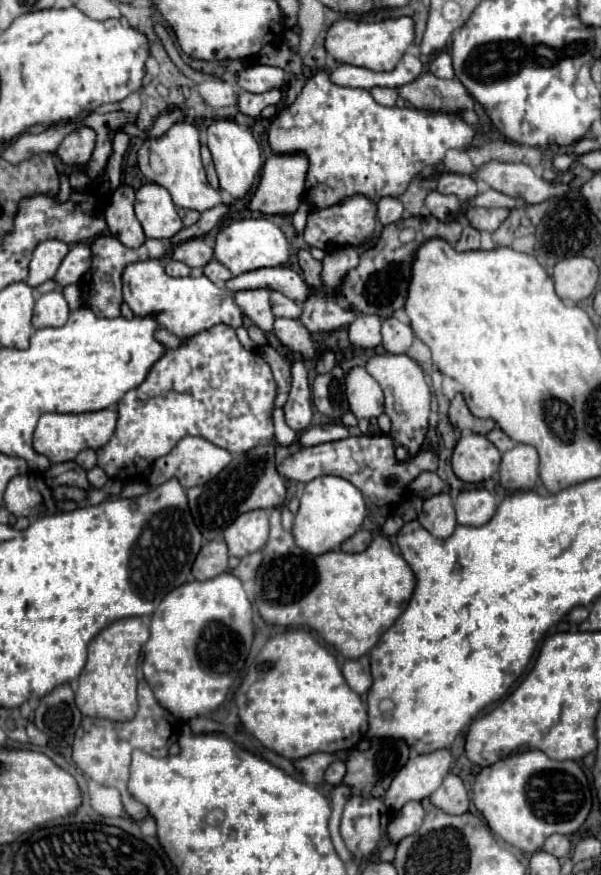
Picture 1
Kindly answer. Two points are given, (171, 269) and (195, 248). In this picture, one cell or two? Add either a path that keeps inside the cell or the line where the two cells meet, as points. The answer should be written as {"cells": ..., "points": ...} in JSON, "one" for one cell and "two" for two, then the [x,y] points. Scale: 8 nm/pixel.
{"cells":"two","points":[[169,256],[172,259],[175,259],[176,261],[181,261],[182,263],[185,263],[186,265],[188,265],[188,267],[193,267],[197,272]]}

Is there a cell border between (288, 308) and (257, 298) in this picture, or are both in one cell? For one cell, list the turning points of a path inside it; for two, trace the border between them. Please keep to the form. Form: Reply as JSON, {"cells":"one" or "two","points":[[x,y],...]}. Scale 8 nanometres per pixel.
{"cells":"two","points":[[270,290],[269,300],[271,310],[275,318]]}

